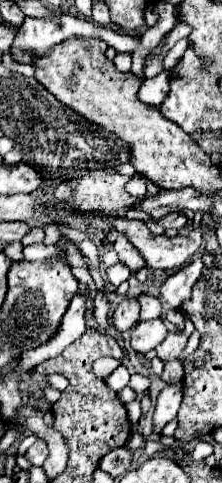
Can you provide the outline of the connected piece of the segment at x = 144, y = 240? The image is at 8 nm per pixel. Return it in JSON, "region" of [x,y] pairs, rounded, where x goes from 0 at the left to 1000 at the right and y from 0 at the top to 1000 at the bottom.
{"region":[[[883,439],[869,451],[878,462],[878,478],[842,491],[752,491],[752,487],[689,487],[662,466],[644,458],[572,458],[572,453],[545,453],[545,449],[518,449],[518,445],[491,445],[473,449],[482,453],[482,466],[500,474],[527,474],[536,482],[563,482],[581,491],[581,499],[635,520],[635,528],[662,536],[662,549],[680,557],[815,557],[833,549],[851,549],[851,540],[887,528],[887,520],[905,516],[905,503],[914,503],[914,478],[905,476],[905,455],[914,439]]]}

